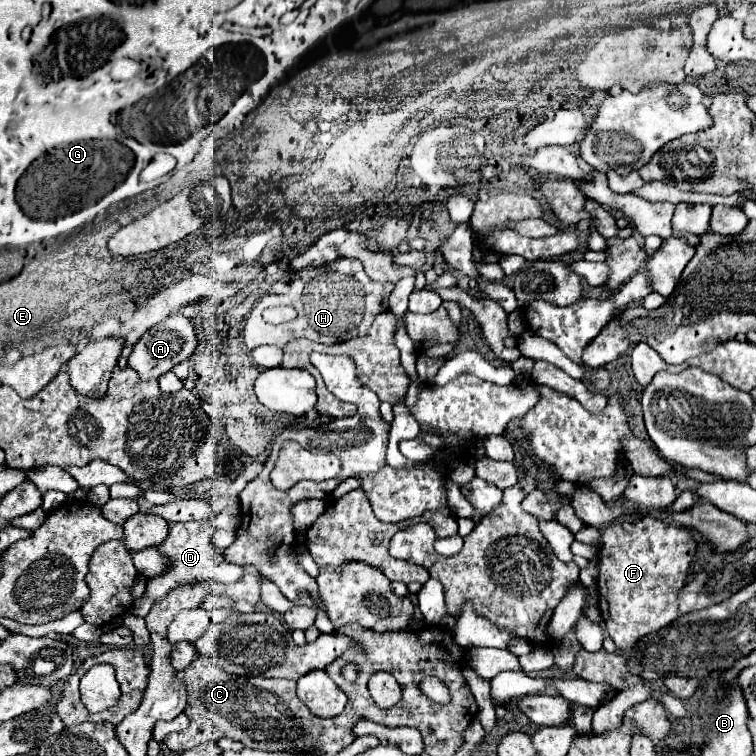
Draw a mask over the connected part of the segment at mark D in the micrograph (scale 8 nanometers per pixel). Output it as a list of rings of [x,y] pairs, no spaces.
[[[227,509],[223,513],[213,515],[207,521],[173,523],[167,539],[159,547],[159,553],[169,559],[167,569],[165,569],[165,573],[147,579],[145,595],[133,603],[133,613],[139,617],[145,617],[159,599],[163,599],[169,591],[183,587],[183,585],[193,585],[193,583],[201,583],[201,581],[215,581],[215,583],[223,583],[223,585],[237,583],[243,577],[243,569],[239,565],[225,561],[225,557],[219,555],[215,551],[215,547],[211,545],[211,535],[213,535],[215,527],[237,527],[237,525],[233,525],[235,521],[239,523],[239,509]]]

